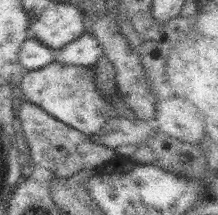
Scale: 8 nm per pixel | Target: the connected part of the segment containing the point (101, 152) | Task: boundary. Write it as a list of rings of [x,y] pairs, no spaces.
[[[24,100],[19,107],[17,119],[21,122],[21,130],[28,139],[32,161],[34,165],[41,165],[54,173],[55,178],[70,178],[70,176],[84,169],[94,169],[111,161],[115,150],[105,148],[92,137],[88,137],[78,129],[63,124],[54,116],[47,114],[42,108]]]

